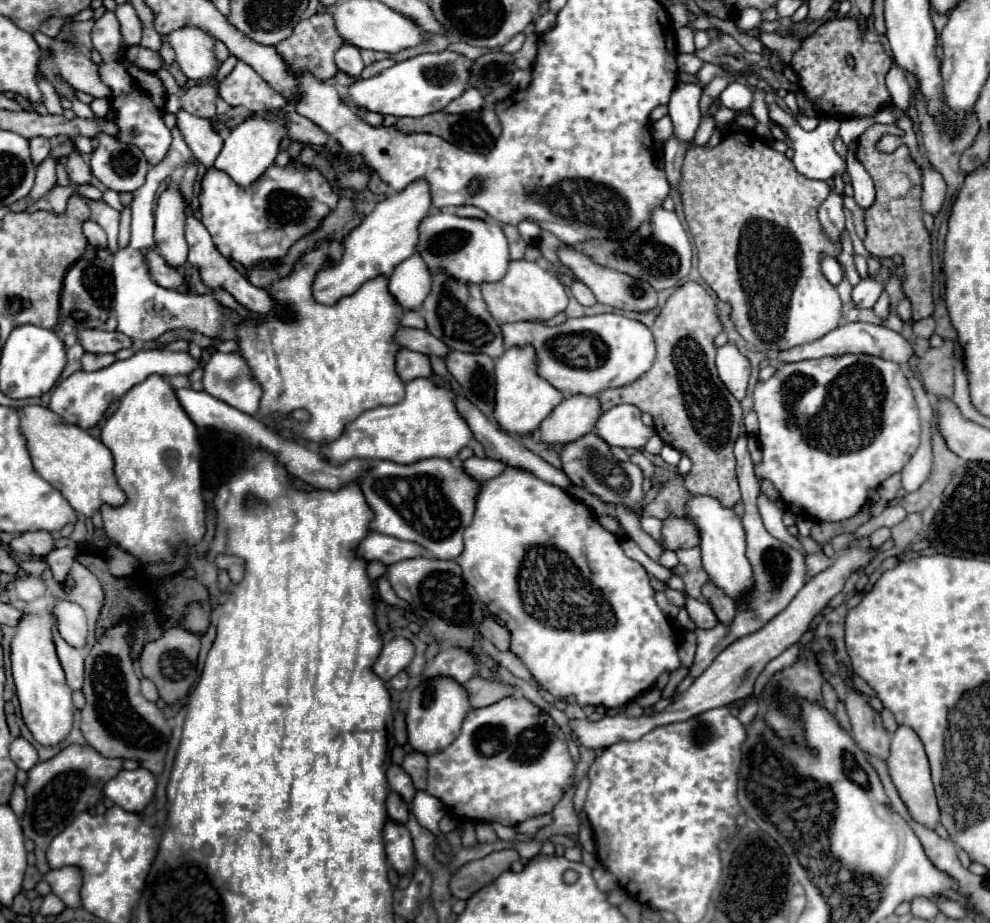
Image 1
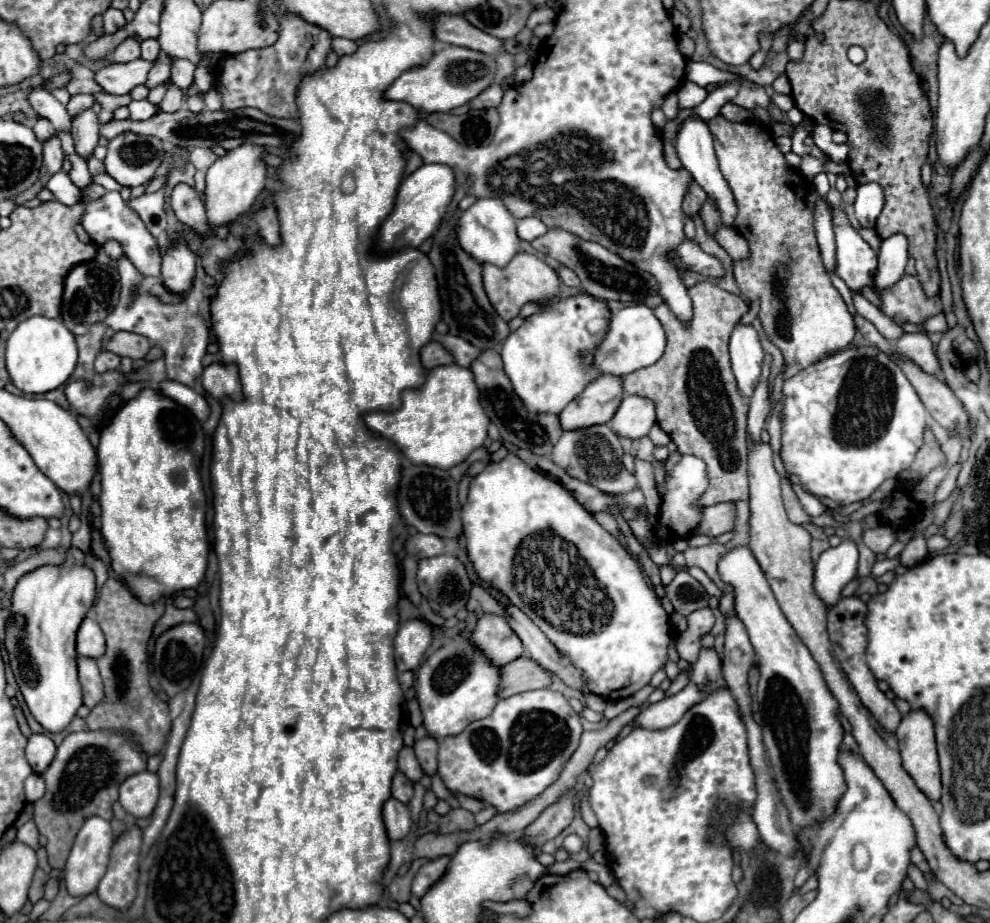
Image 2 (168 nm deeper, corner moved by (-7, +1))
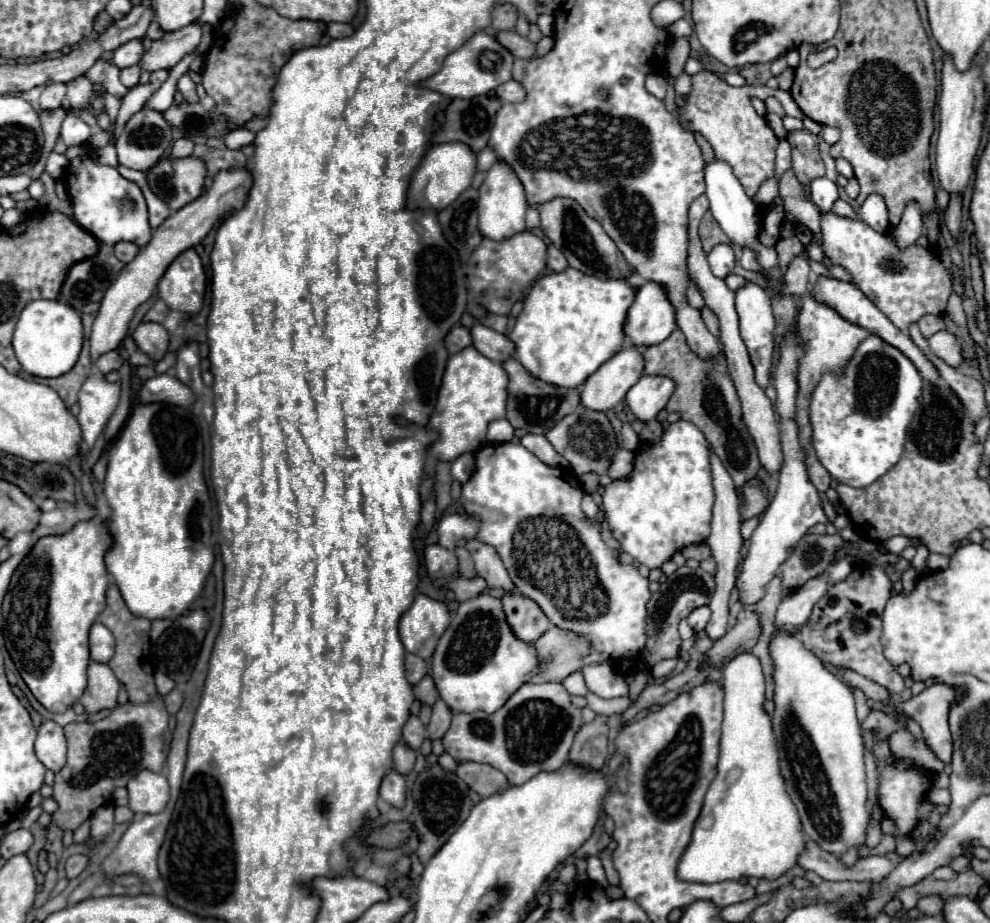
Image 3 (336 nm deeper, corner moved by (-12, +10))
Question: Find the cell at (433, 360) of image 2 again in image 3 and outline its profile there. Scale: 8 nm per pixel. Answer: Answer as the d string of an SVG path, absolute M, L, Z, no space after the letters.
M453 326L453 328L449 330L449 334L445 336L443 344L445 344L445 348L447 348L449 354L455 354L455 352L459 352L459 350L471 346L469 330L463 328L463 326Z

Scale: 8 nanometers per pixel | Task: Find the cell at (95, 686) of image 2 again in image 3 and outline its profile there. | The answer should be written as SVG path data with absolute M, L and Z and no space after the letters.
M91 660L87 674L89 674L89 686L79 700L85 706L85 712L93 714L103 708L115 706L119 694L119 682L113 670L107 664L99 664Z

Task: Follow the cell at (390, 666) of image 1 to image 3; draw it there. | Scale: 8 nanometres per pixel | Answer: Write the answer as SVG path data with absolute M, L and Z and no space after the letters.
M417 594L411 608L401 616L399 636L407 652L431 658L437 640L449 626L449 610L443 602Z

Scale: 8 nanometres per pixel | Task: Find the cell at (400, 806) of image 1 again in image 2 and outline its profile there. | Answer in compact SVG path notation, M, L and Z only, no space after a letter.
M400 771L392 779L392 797L402 803L408 803L412 799L412 781L408 781L408 777L404 777Z

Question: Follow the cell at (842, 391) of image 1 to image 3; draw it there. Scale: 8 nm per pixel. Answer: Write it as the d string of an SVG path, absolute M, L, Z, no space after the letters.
M867 336L847 362L843 372L825 372L809 400L809 420L813 428L813 448L817 460L827 468L833 480L853 488L865 488L887 474L903 456L909 424L921 406L923 380L917 376L913 362L901 356L897 348L881 342L879 336Z

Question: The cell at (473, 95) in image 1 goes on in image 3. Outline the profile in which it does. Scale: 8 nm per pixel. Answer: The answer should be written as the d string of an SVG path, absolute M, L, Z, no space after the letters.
M509 80L509 82L501 84L501 86L497 86L495 94L497 94L497 98L501 102L517 102L517 100L523 100L525 98L525 90L515 80Z

